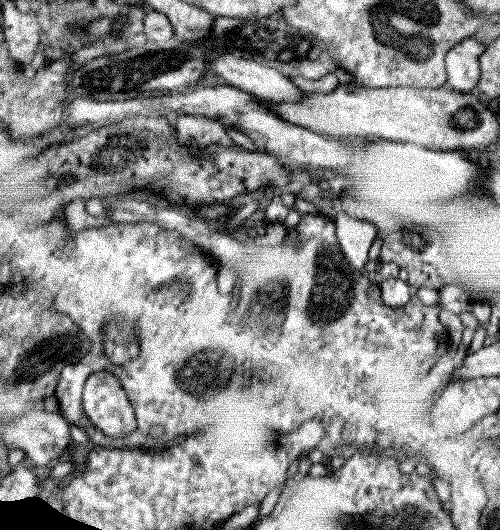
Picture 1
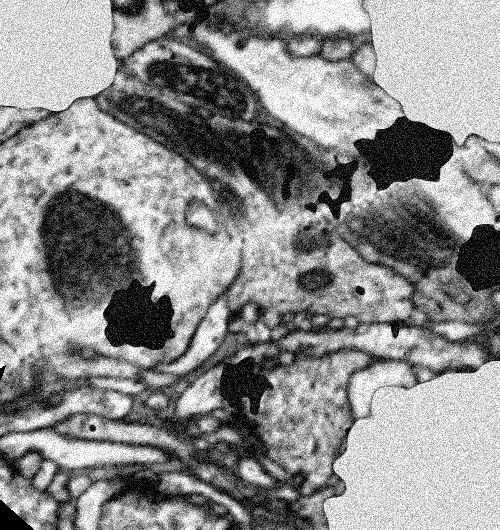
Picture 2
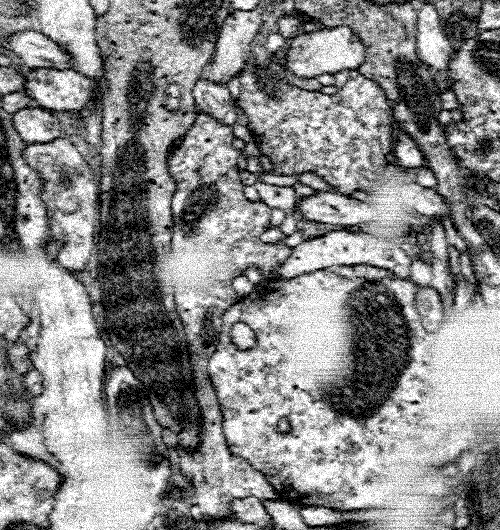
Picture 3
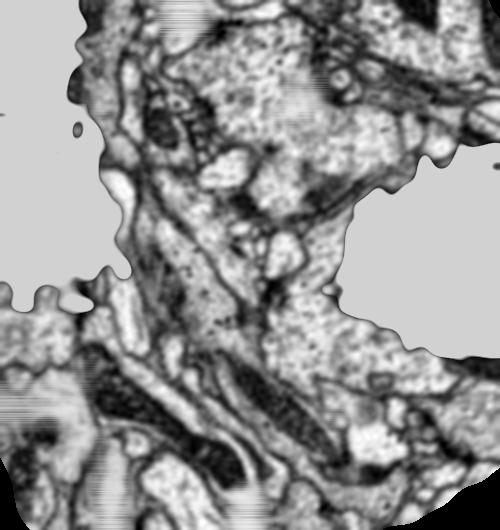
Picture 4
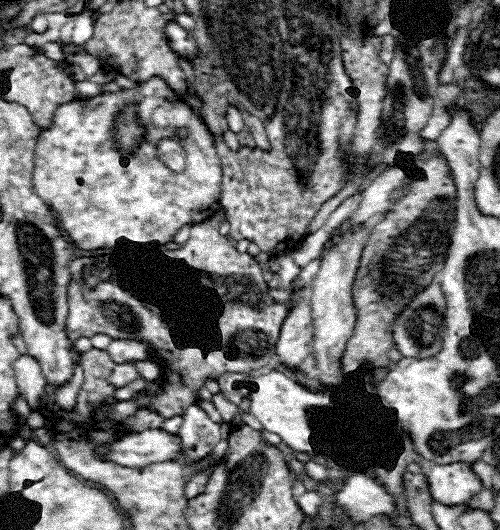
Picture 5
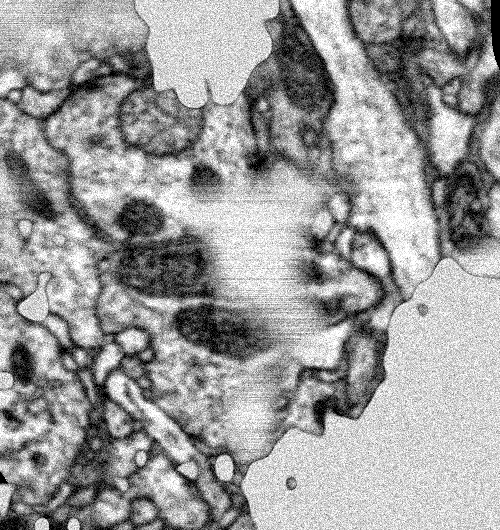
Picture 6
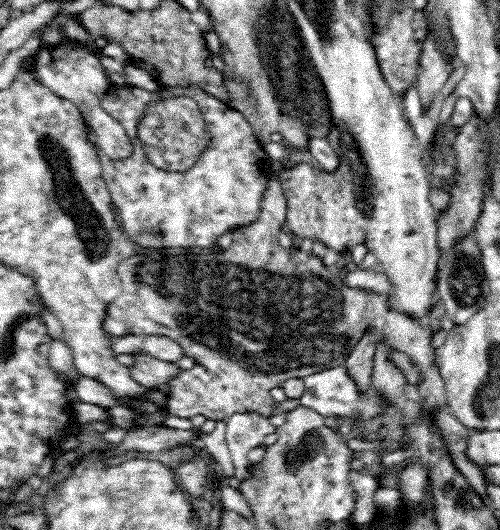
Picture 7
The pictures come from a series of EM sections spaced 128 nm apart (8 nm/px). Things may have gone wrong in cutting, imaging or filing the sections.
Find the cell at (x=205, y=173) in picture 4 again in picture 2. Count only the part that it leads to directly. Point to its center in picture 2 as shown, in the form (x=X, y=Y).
(x=205, y=395)

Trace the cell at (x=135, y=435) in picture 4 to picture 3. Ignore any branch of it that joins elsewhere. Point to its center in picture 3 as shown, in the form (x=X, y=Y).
(x=32, y=380)

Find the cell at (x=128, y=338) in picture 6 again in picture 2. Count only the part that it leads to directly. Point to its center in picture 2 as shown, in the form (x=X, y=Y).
(x=251, y=472)

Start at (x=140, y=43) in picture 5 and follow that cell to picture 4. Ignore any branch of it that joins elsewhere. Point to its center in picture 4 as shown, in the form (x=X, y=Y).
(x=496, y=407)

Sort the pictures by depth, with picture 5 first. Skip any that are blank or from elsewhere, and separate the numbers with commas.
5, 7, 6, 1, 4, 3, 2

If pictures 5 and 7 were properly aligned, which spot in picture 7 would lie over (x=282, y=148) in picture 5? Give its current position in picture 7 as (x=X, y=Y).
(x=328, y=144)

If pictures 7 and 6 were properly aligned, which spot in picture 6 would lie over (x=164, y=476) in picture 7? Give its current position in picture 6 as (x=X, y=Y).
(x=170, y=473)

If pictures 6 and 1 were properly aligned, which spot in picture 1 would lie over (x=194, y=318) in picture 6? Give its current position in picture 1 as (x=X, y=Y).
(x=308, y=319)

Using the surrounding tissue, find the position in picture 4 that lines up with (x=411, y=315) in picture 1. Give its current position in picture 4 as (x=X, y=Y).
(x=214, y=77)

